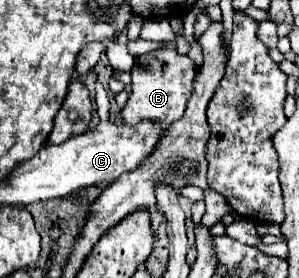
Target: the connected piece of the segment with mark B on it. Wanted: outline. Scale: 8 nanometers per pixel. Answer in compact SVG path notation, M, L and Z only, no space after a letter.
M164 43L164 49L160 51L136 57L136 63L132 67L132 93L122 109L124 123L136 125L144 119L152 119L160 121L164 127L170 127L170 123L178 121L184 115L194 75L194 63L190 57L178 55L174 43Z

